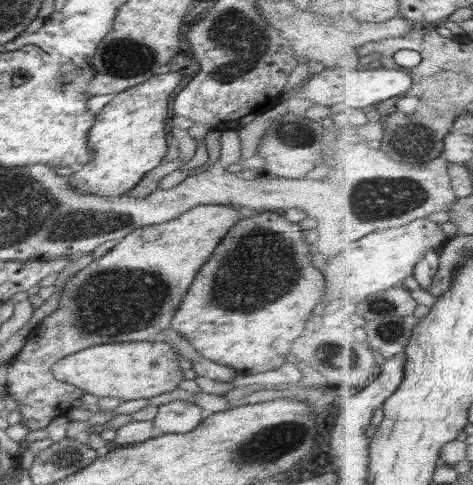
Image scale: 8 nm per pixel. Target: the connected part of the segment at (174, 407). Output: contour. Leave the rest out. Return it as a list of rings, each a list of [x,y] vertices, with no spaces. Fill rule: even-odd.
[[[174,400],[168,403],[159,401],[158,413],[154,417],[154,434],[184,434],[194,430],[202,420],[203,408],[189,400]]]

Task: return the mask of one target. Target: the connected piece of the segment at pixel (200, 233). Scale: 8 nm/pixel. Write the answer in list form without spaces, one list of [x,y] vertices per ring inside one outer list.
[[[199,205],[179,218],[162,224],[153,224],[134,230],[119,244],[116,244],[105,256],[94,259],[83,270],[76,273],[61,292],[59,306],[52,314],[44,317],[32,330],[25,341],[7,352],[4,376],[7,378],[7,393],[17,403],[22,420],[20,423],[30,431],[45,429],[52,419],[66,414],[72,408],[72,402],[82,397],[85,392],[70,383],[60,382],[51,374],[52,365],[58,360],[100,344],[126,342],[158,342],[170,344],[180,357],[192,360],[193,370],[197,376],[205,376],[216,382],[232,382],[240,374],[234,368],[218,364],[203,358],[186,338],[179,336],[170,328],[174,312],[180,307],[184,294],[188,292],[194,276],[222,243],[224,236],[240,221],[238,208],[230,205]]]

